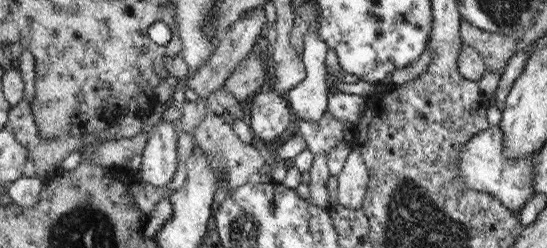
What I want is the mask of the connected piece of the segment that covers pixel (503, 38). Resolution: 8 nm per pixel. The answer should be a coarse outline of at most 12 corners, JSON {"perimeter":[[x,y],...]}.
{"perimeter":[[461,25],[463,43],[502,76],[523,32],[499,34]]}

